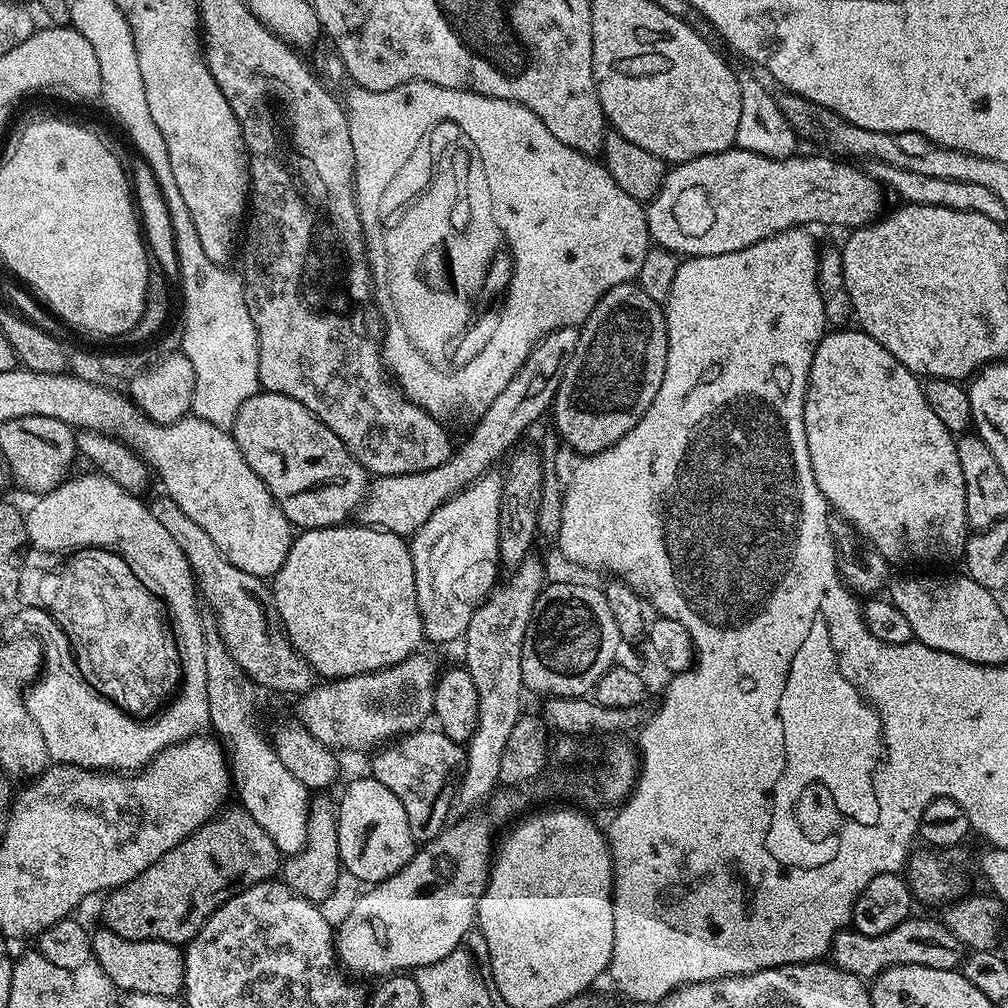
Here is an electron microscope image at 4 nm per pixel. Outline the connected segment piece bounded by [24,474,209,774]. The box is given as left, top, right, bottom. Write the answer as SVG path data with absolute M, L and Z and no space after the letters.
M99 474L69 478L54 490L43 493L32 509L24 512L28 544L40 552L64 552L71 554L81 548L104 548L108 552L116 552L128 563L130 570L140 577L142 586L153 592L168 613L172 625L172 633L178 646L182 679L180 687L170 703L155 718L140 719L129 716L117 704L99 696L85 682L71 663L63 664L58 657L49 655L42 669L42 675L27 689L26 703L34 722L38 722L38 730L42 730L42 738L46 738L46 750L49 761L57 764L73 764L79 768L107 770L113 774L131 774L147 768L148 764L162 750L189 740L191 736L199 736L209 727L208 695L206 694L206 642L202 634L198 603L196 578L192 574L190 562L186 562L186 554L178 550L178 542L170 538L170 533L154 518L151 507L140 501L139 495L127 492L118 482L110 482L110 478Z

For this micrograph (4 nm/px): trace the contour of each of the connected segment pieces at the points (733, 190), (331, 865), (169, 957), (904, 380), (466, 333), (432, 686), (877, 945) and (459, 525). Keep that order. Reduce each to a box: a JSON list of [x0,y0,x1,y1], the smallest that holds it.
[[646,146,885,258],[282,794,342,902],[91,926,184,997],[804,326,970,565],[346,80,636,418],[299,655,438,752],[830,919,962,978],[410,474,504,644]]

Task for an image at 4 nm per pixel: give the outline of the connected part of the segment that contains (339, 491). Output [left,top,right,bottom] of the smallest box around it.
[230,391,370,530]

